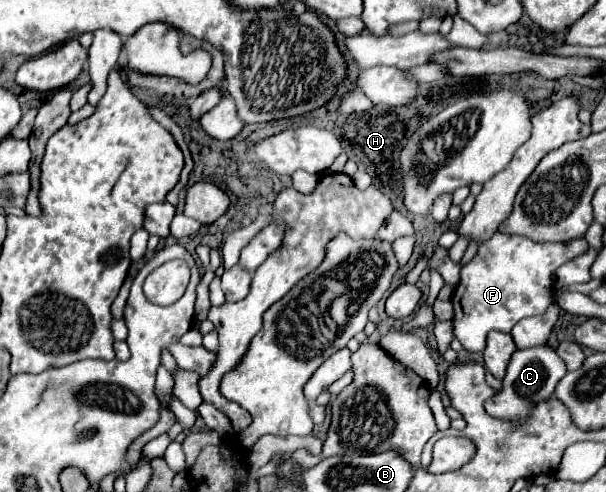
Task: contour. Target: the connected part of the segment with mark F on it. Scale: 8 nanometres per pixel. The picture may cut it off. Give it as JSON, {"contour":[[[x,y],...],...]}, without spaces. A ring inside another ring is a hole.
{"contour":[[[497,232],[491,240],[483,242],[477,250],[477,254],[473,256],[473,260],[469,264],[465,264],[461,268],[461,280],[453,292],[453,306],[455,306],[455,318],[453,318],[453,334],[455,338],[463,344],[463,348],[467,352],[483,352],[485,348],[485,338],[487,332],[491,328],[499,328],[501,332],[509,332],[521,318],[527,316],[537,316],[543,314],[551,304],[553,304],[553,274],[559,266],[563,266],[563,262],[569,262],[571,258],[577,258],[579,254],[583,254],[583,250],[587,250],[587,240],[583,238],[573,238],[567,242],[557,242],[557,244],[549,244],[549,242],[533,242],[521,236],[509,236],[509,234],[501,234]]]}

